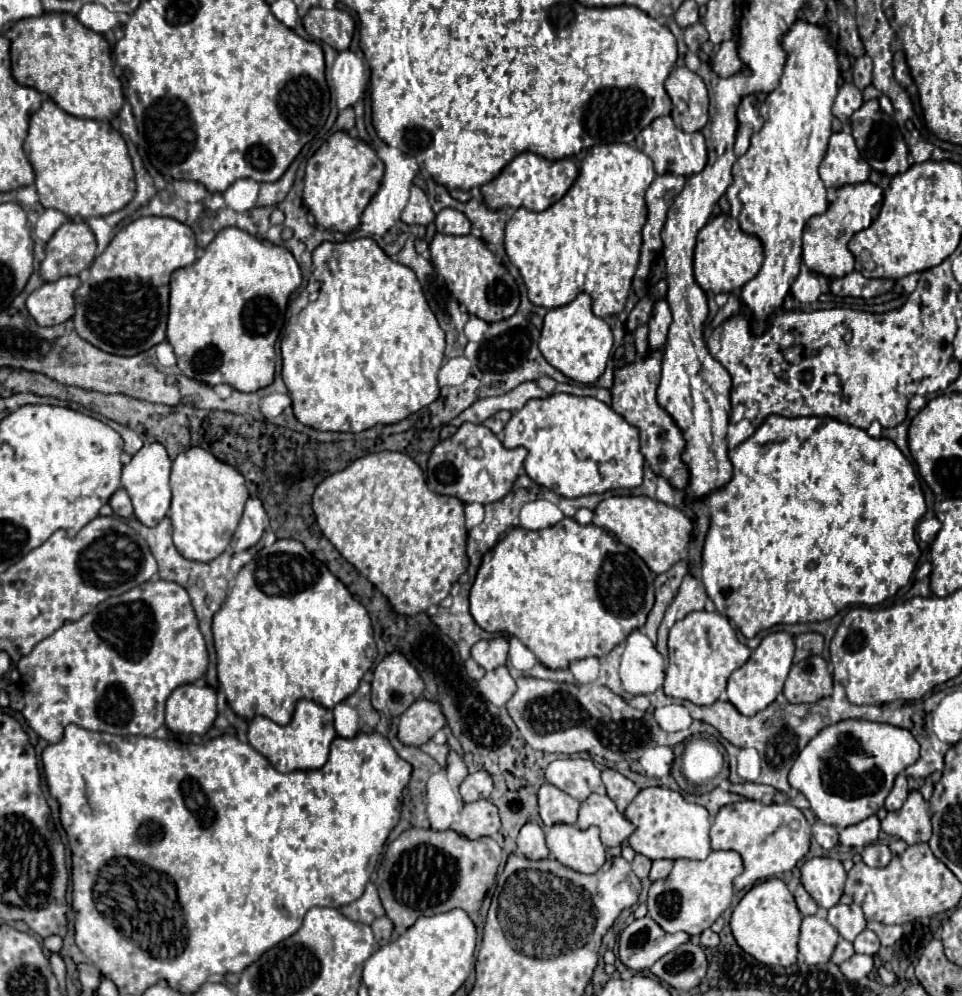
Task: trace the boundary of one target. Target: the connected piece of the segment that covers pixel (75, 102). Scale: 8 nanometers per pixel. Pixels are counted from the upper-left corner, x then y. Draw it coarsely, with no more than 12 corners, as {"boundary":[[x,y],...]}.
{"boundary":[[70,13],[16,23],[12,73],[66,113],[124,105],[108,41]]}

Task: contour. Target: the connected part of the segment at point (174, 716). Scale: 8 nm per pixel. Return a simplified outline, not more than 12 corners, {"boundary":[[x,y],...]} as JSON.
{"boundary":[[180,685],[166,703],[174,733],[204,735],[216,689]]}

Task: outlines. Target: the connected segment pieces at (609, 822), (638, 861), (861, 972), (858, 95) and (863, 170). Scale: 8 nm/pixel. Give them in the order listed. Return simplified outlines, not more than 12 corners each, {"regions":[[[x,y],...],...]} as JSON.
{"regions":[[[608,795],[582,801],[576,825],[596,825],[604,847],[624,843],[634,825]],[[638,853],[632,861],[632,871],[640,879],[648,877],[650,861]],[[852,955],[840,963],[846,979],[862,979],[874,967],[870,955]],[[844,83],[832,113],[846,123],[862,105],[862,91]],[[832,133],[820,163],[826,187],[862,183],[870,165],[850,133]]]}

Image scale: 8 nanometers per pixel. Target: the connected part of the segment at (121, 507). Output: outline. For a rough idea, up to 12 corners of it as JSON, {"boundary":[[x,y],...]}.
{"boundary":[[118,489],[110,505],[116,515],[132,517],[132,501]]}

